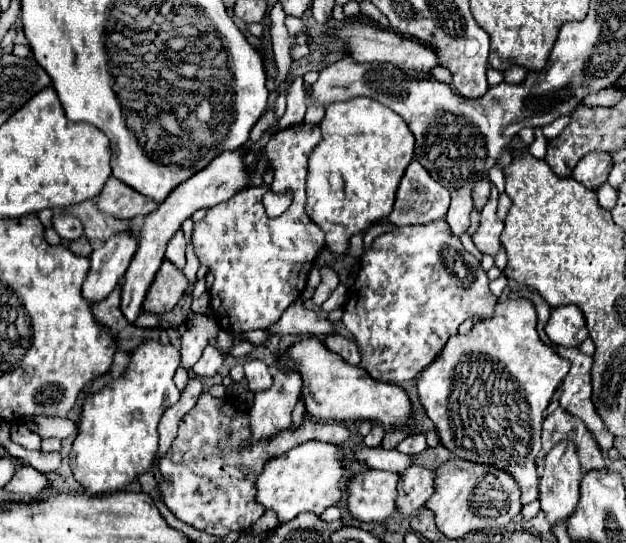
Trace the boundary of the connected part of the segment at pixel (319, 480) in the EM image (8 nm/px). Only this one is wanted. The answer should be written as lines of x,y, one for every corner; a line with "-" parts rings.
309,440
277,458
271,458
263,466
263,472
257,476
255,500
265,510
273,510
279,522
289,522
301,512
321,514
329,506
337,504
341,500
341,488
347,480
349,474
343,470
343,450
327,442

